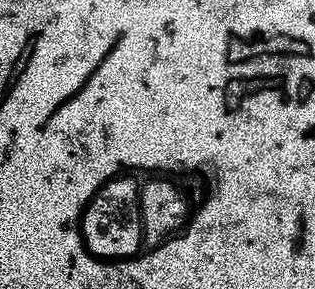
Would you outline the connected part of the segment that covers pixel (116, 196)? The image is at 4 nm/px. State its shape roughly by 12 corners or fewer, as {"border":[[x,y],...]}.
{"border":[[119,175],[82,213],[93,257],[125,259],[143,248],[139,182]]}

